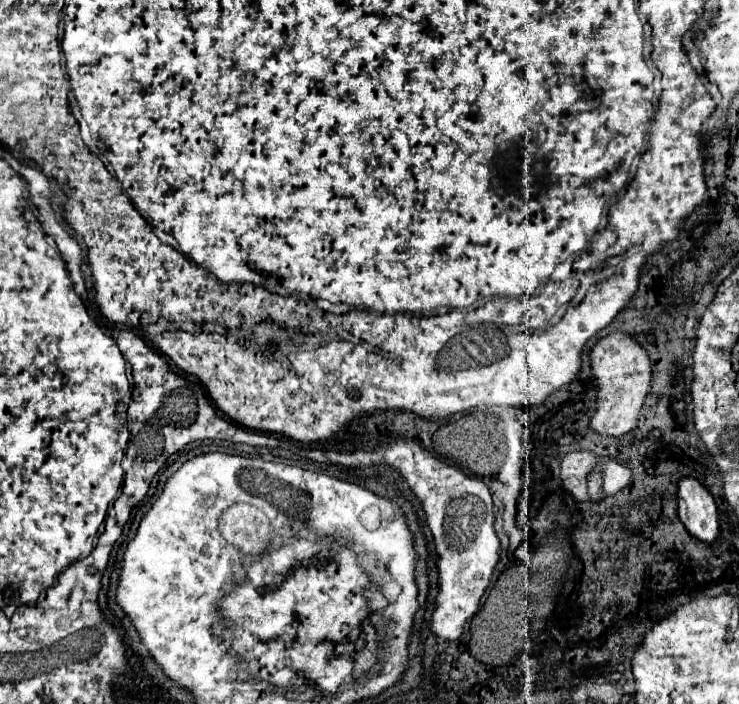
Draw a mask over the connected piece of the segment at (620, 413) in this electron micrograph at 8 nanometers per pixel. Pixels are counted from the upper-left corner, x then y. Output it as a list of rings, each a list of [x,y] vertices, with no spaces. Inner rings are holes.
[[[614,332],[598,340],[598,344],[590,352],[590,362],[592,362],[592,372],[598,384],[598,406],[600,406],[598,426],[590,426],[592,432],[620,437],[634,430],[638,410],[650,390],[650,380],[652,380],[648,354],[628,334]]]

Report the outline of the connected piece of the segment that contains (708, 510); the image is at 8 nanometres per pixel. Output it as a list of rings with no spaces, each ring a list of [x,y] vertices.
[[[684,478],[678,488],[678,516],[692,538],[714,546],[718,528],[718,510],[708,490],[694,478]]]

